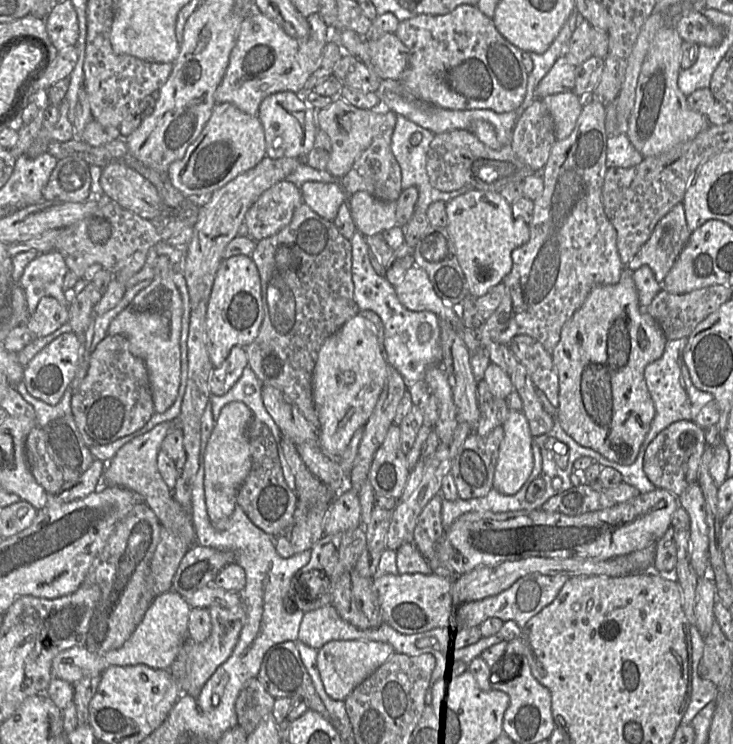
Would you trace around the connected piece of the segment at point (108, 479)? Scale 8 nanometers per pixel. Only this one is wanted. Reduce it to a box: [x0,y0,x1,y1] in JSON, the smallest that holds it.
[102,419,196,547]

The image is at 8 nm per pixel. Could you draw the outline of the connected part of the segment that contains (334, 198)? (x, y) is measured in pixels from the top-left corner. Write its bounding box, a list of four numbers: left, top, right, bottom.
[300,181,349,222]

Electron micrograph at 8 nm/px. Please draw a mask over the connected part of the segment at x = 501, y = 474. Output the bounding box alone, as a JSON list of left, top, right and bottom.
[493,409,533,495]

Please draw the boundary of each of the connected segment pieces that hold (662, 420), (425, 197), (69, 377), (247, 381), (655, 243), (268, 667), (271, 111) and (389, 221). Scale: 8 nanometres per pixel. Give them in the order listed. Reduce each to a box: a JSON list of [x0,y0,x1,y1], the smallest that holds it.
[[643,337,714,446],[391,114,462,213],[24,332,80,405],[209,366,283,445],[624,202,690,284],[256,641,330,718],[257,91,317,161],[349,191,397,236]]

